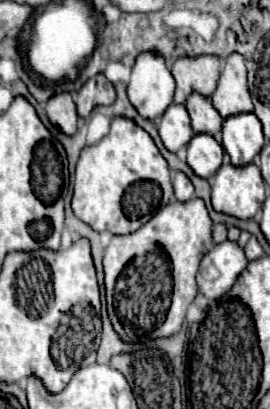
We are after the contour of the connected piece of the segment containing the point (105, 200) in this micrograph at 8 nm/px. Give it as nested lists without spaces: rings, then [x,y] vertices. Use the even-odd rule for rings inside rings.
[[[114,118],[110,134],[104,136],[98,144],[82,150],[74,178],[72,210],[76,218],[88,226],[94,226],[94,230],[108,230],[116,236],[132,234],[172,198],[173,186],[166,160],[158,152],[154,140],[132,120]],[[126,204],[138,212],[136,218],[128,218],[124,212]]]

